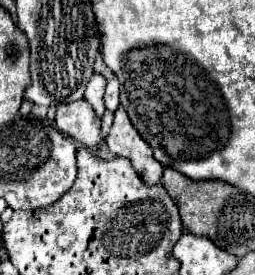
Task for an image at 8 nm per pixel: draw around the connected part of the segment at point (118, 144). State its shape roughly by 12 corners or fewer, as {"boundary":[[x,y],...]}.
{"boundary":[[122,107],[106,145],[130,159],[144,183],[156,185],[164,167],[132,127]]}

